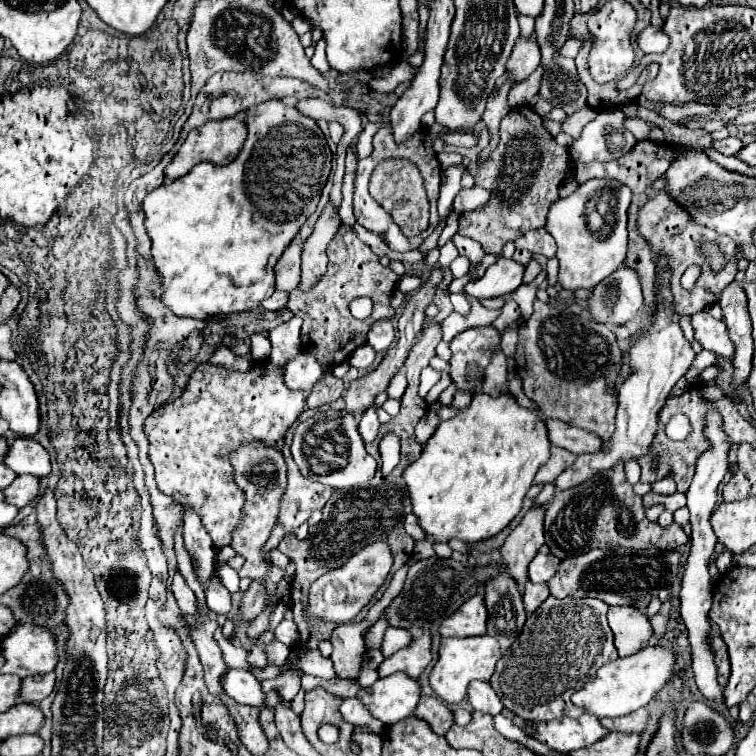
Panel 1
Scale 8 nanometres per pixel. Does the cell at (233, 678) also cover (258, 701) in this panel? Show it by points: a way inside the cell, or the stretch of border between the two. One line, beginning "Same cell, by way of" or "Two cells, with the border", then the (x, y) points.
Same cell, by way of (245, 691)

